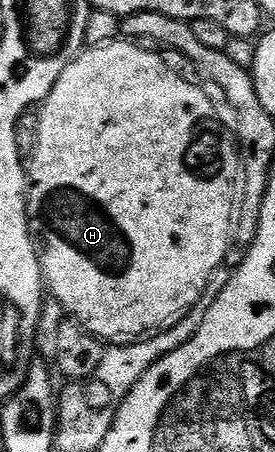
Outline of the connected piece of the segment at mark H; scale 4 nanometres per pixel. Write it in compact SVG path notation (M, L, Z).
M117 38L100 48L81 51L76 59L68 63L66 70L62 70L62 78L54 82L50 94L39 105L38 142L26 164L28 229L36 247L36 257L47 291L51 299L64 307L71 319L104 342L143 338L162 331L189 312L198 298L202 298L202 290L206 290L206 282L210 282L214 270L225 267L232 222L238 208L238 177L241 171L240 149L236 146L235 135L229 125L227 128L220 121L211 98L198 85L179 76L158 53L151 50L156 51L127 38Z

